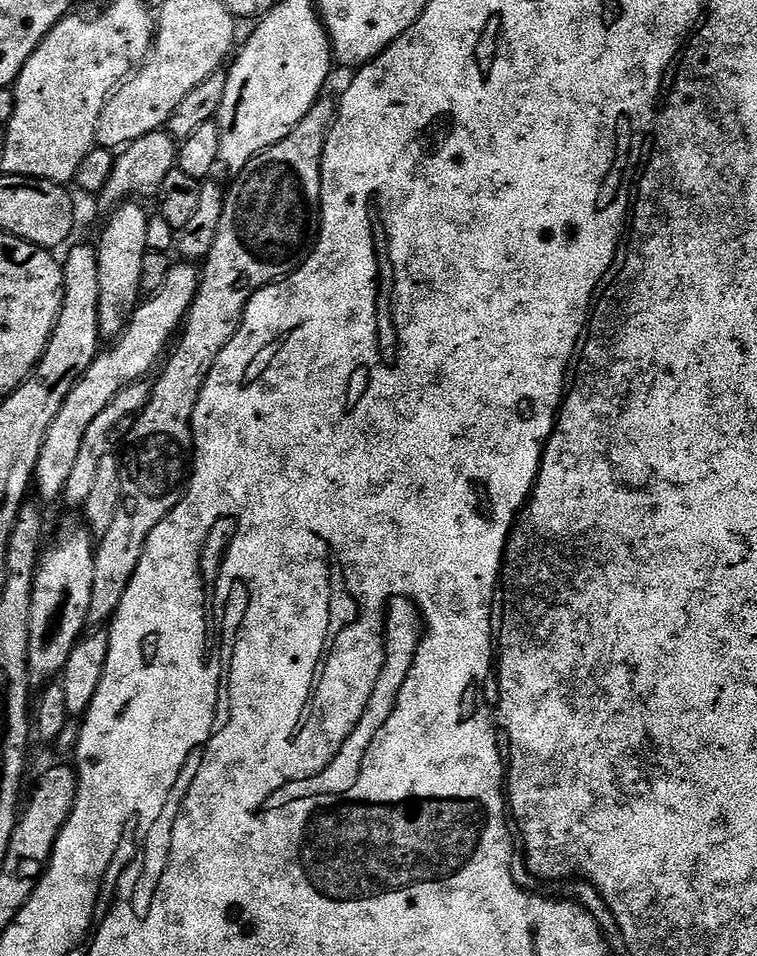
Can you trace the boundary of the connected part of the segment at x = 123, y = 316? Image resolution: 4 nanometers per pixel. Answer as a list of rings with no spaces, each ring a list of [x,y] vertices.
[[[125,202],[111,209],[112,217],[104,224],[104,233],[100,236],[100,244],[95,245],[96,257],[98,258],[98,326],[101,337],[105,341],[115,341],[124,333],[125,326],[130,318],[136,313],[136,305],[141,303],[142,293],[142,258],[150,250],[146,242],[146,226],[150,215],[149,209],[143,208],[140,202]]]

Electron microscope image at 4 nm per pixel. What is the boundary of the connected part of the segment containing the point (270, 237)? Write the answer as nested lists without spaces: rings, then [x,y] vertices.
[[[335,99],[317,100],[316,105],[306,114],[306,118],[302,118],[302,122],[298,122],[298,126],[294,126],[294,130],[290,130],[290,134],[286,134],[282,142],[259,152],[233,179],[236,181],[233,182],[232,188],[230,184],[227,189],[222,222],[218,225],[218,238],[214,238],[210,254],[202,261],[200,289],[196,292],[188,317],[184,319],[182,333],[167,357],[168,365],[166,360],[159,369],[160,377],[152,384],[152,397],[149,398],[147,406],[135,417],[136,425],[130,428],[122,448],[120,465],[122,502],[118,506],[118,515],[110,525],[109,532],[99,537],[95,545],[94,590],[90,594],[89,625],[107,625],[115,616],[122,602],[122,594],[126,594],[126,586],[130,586],[134,570],[138,570],[138,562],[142,558],[144,547],[154,526],[158,526],[158,522],[162,522],[162,518],[166,518],[166,514],[170,514],[184,496],[190,465],[194,459],[192,415],[202,394],[202,386],[218,354],[226,350],[230,338],[234,338],[234,334],[240,329],[248,299],[266,285],[275,284],[285,276],[291,276],[304,263],[308,253],[316,247],[316,240],[320,236],[322,154],[328,132],[337,115],[338,104]]]

